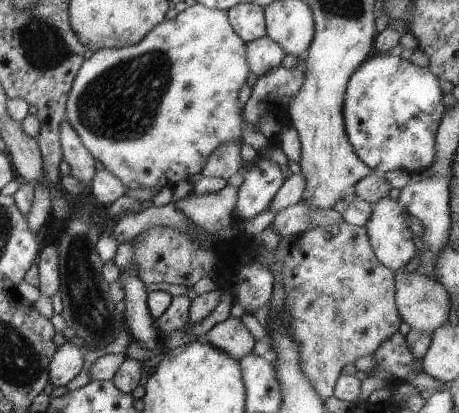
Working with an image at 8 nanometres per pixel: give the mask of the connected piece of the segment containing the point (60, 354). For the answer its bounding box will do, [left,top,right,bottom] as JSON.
[48,341,85,387]

